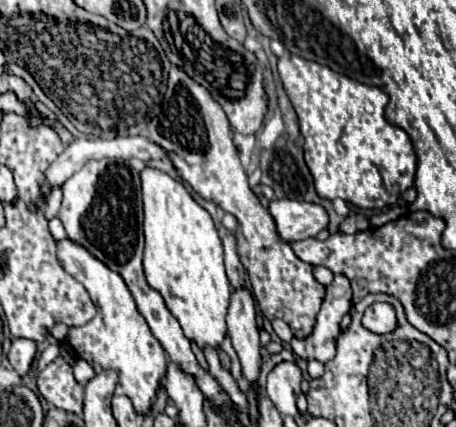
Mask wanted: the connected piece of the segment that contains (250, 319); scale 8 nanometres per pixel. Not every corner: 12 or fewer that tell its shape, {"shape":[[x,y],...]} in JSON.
{"shape":[[247,287],[231,291],[227,333],[243,377],[261,367],[255,303]]}

